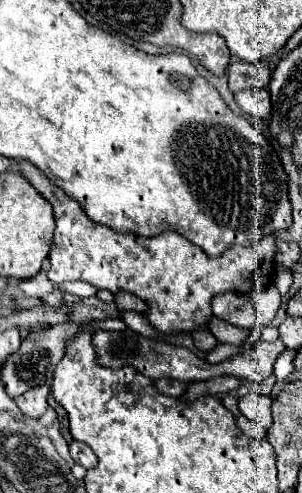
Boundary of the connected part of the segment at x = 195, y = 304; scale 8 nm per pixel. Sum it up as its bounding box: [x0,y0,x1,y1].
[19,160,277,334]

